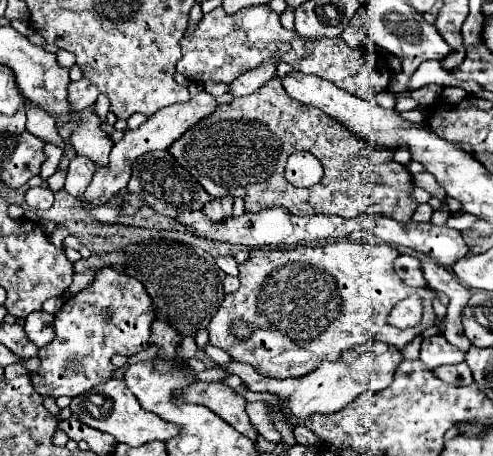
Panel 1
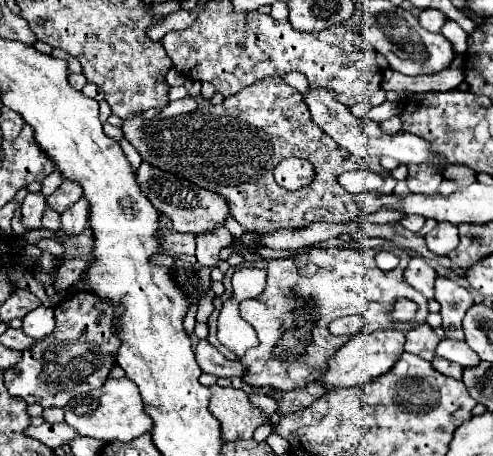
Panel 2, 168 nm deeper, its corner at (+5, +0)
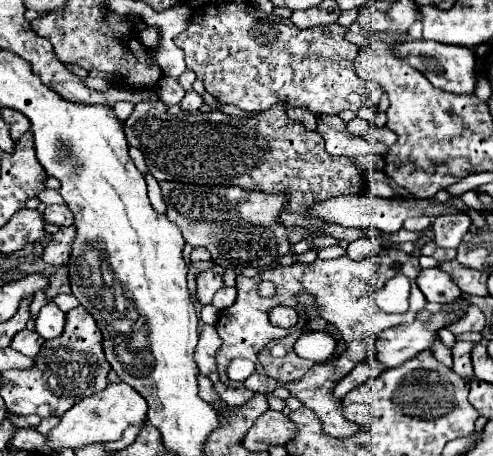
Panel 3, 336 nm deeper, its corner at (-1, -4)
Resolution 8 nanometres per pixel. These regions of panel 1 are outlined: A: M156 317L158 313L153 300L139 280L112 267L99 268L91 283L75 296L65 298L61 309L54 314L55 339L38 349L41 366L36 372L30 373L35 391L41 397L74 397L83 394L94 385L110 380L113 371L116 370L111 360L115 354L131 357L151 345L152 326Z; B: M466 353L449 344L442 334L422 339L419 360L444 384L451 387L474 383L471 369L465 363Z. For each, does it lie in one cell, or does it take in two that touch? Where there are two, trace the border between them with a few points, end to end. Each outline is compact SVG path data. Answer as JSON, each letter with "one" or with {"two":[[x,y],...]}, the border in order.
{"A":"one","B":{"two":[[464,361],[438,365],[432,370]]}}

